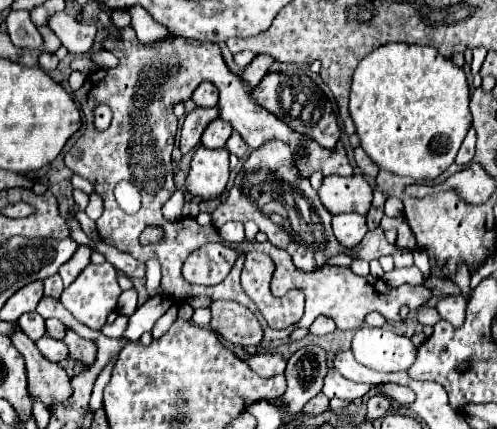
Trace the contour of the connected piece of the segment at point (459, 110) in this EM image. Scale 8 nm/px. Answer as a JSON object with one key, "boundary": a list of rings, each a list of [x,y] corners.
{"boundary":[[[387,43],[359,63],[353,75],[349,111],[357,125],[361,147],[381,169],[393,171],[401,177],[411,177],[415,181],[431,181],[455,161],[459,145],[471,127],[467,75],[463,67],[457,67],[435,47]]]}

